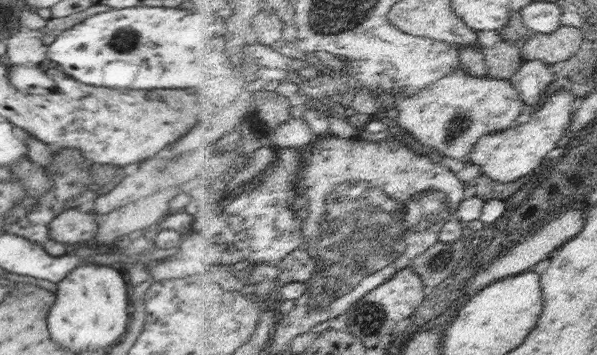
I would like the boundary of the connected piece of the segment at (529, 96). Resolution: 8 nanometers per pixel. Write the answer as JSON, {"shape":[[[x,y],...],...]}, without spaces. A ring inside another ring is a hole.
{"shape":[[[541,59],[527,60],[525,65],[521,67],[521,71],[509,80],[515,85],[517,91],[521,91],[525,104],[534,105],[543,99],[541,95],[555,81],[555,73],[551,69],[551,64],[546,61]]]}

